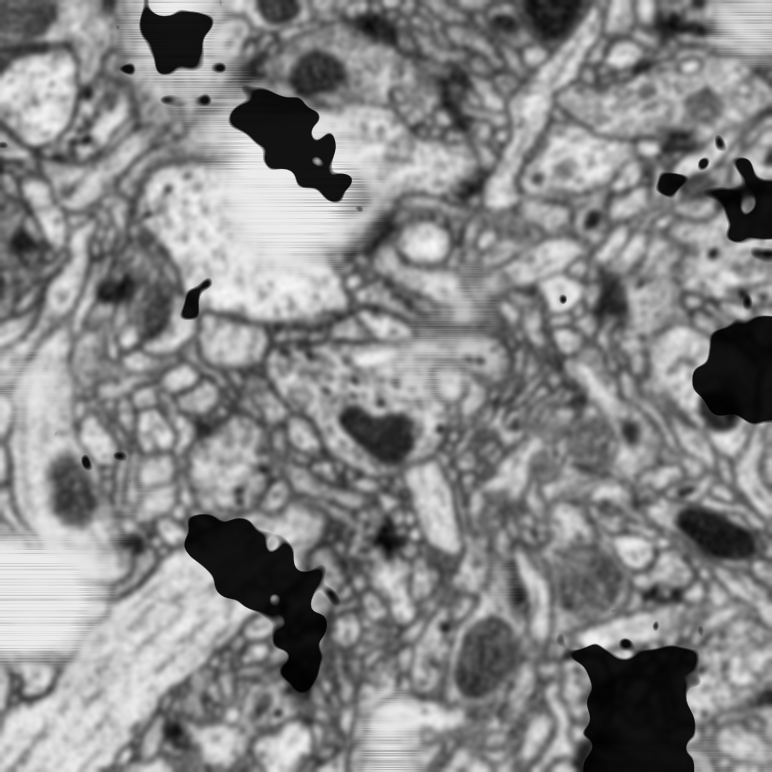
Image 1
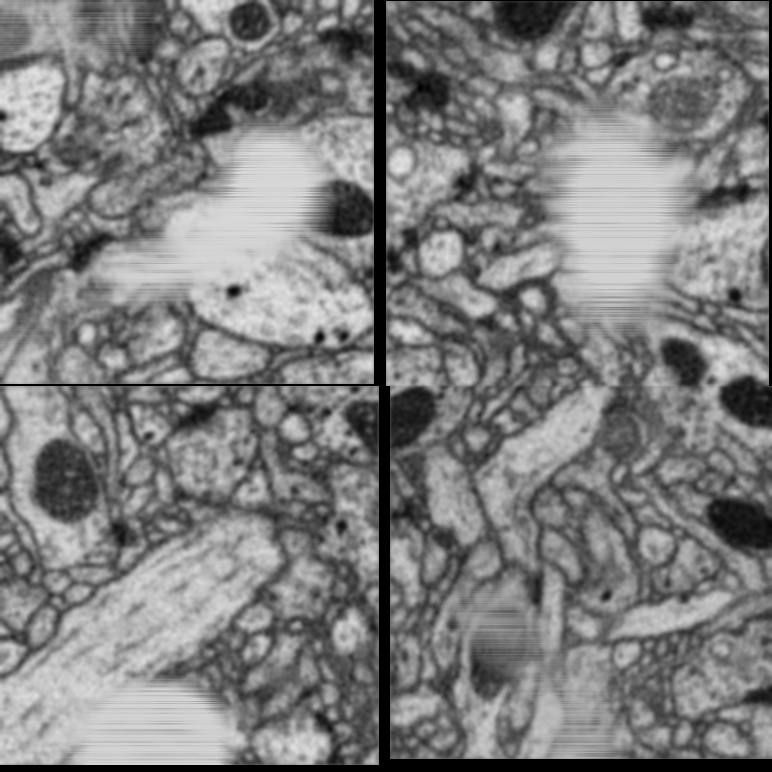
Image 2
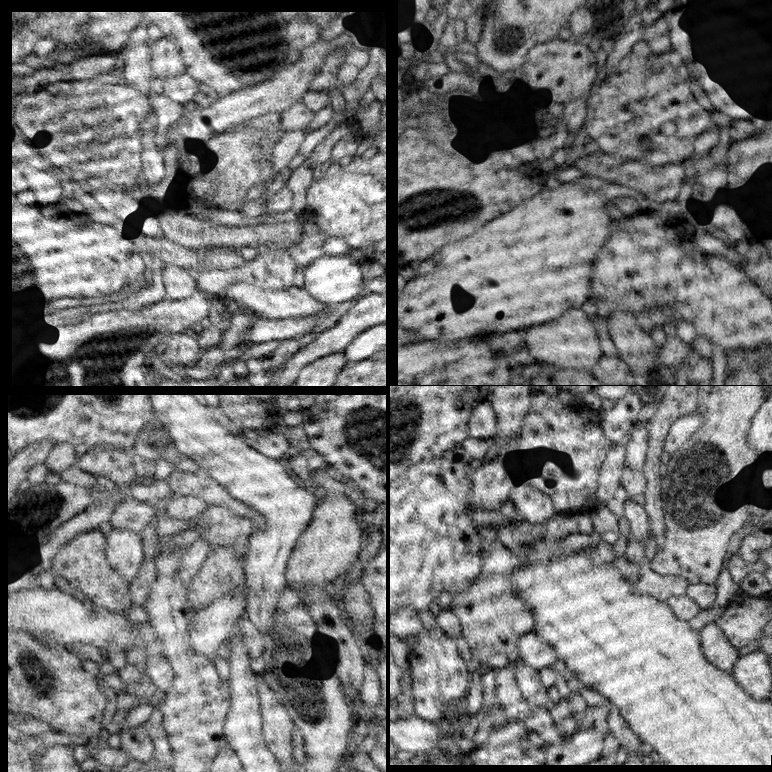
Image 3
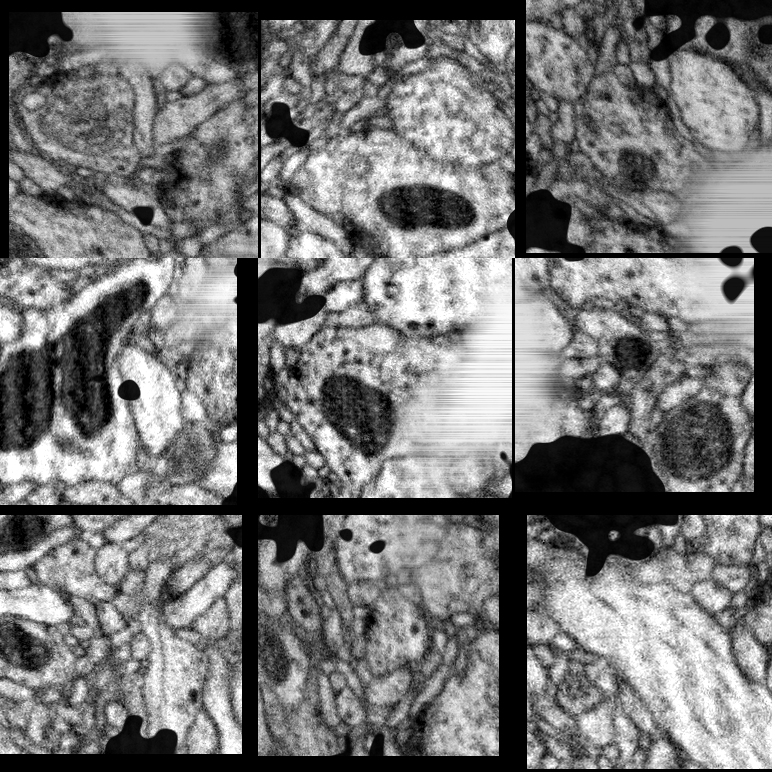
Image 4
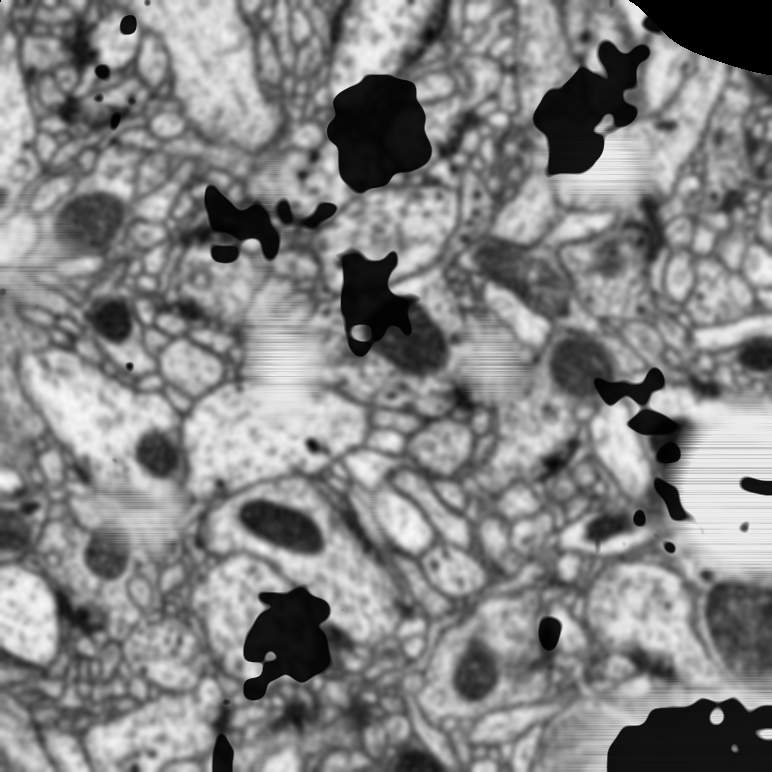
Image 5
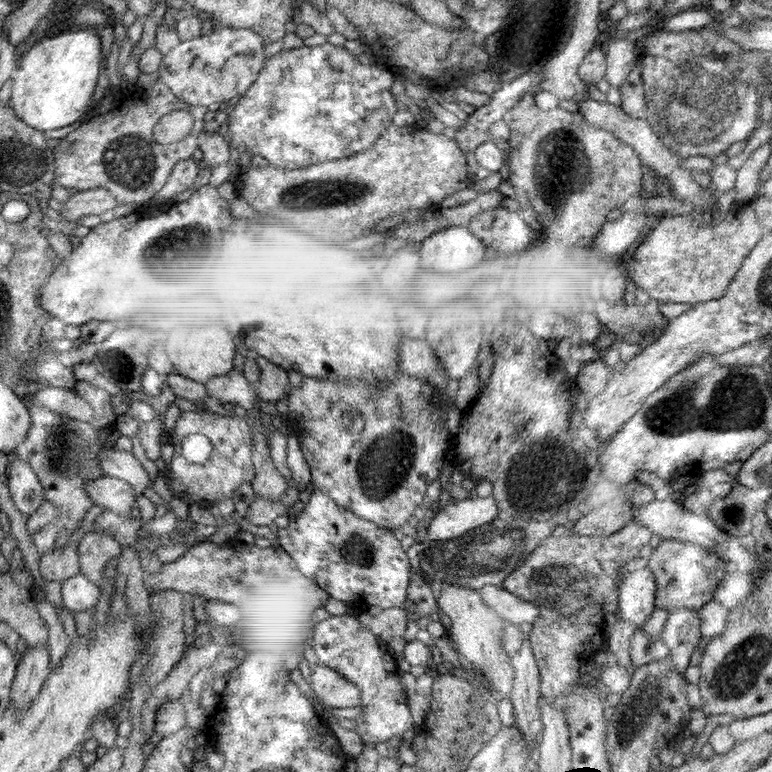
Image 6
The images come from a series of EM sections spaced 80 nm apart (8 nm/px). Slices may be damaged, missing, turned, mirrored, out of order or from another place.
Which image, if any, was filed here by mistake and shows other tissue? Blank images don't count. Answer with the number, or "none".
none

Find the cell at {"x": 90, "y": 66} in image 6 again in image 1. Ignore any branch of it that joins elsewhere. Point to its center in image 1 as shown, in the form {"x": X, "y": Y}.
{"x": 38, "y": 95}

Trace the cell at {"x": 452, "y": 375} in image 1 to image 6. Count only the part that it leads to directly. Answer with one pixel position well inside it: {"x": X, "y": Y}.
{"x": 456, "y": 332}

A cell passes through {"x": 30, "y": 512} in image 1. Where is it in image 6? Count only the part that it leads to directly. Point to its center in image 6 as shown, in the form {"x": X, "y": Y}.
{"x": 63, "y": 453}

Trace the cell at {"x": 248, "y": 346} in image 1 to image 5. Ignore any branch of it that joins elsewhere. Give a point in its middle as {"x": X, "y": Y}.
{"x": 194, "y": 368}

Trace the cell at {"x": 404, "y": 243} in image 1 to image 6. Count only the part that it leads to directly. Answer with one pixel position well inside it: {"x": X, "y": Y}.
{"x": 457, "y": 249}

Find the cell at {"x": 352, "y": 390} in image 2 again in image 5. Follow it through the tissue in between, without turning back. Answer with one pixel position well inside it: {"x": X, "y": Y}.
{"x": 391, "y": 346}

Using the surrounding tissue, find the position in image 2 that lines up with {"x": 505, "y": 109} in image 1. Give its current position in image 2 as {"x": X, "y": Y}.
{"x": 492, "y": 108}

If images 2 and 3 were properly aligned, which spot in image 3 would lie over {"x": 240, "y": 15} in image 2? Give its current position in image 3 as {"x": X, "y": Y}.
{"x": 516, "y": 32}

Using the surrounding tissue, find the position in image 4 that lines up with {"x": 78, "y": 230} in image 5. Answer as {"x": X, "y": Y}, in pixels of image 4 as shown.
{"x": 705, "y": 429}

